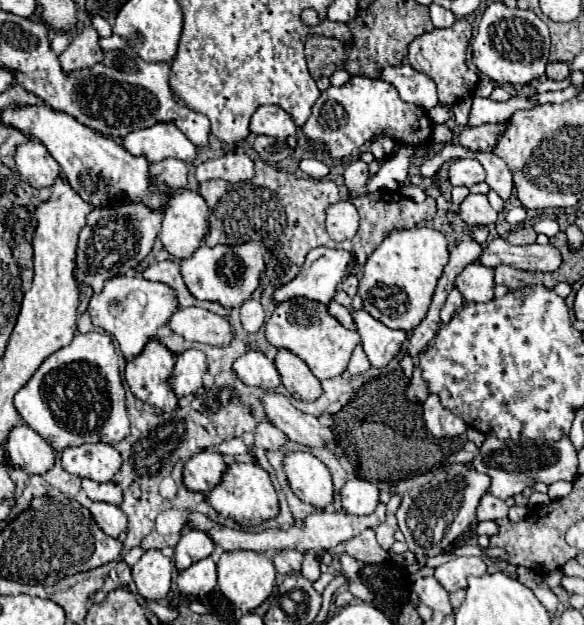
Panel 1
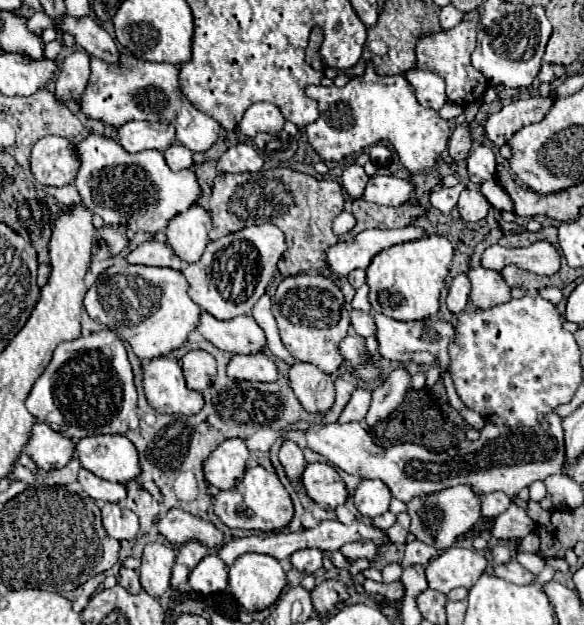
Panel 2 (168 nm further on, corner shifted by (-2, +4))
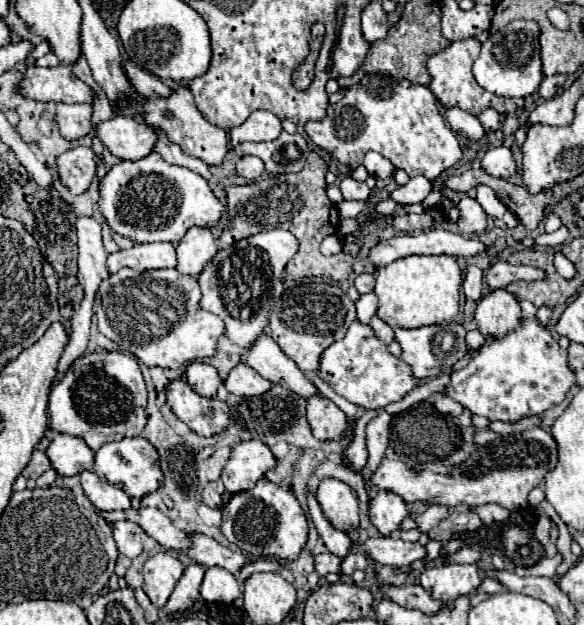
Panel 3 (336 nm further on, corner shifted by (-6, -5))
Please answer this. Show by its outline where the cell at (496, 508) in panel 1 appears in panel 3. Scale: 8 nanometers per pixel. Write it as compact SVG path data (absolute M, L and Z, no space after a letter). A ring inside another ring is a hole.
M496 503L476 507L474 511L480 515L480 519L482 519L482 523L484 523L484 525L492 525L492 523L504 523L504 521L510 517L510 511L508 511L506 507L502 507L502 505L496 505Z

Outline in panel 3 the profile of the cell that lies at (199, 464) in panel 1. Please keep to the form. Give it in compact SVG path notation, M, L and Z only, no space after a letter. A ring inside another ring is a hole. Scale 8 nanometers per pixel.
M240 441L234 445L228 463L222 469L222 483L226 493L234 495L248 491L264 477L268 469L276 465L276 459L268 445L262 441Z

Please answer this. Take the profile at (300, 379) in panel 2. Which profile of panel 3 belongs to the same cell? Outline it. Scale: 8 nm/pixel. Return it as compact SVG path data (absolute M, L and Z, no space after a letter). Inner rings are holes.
M320 393L308 397L306 415L316 439L340 439L346 431L346 413Z

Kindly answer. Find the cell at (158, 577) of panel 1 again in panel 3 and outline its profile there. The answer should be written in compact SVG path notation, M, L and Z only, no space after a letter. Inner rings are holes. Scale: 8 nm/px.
M156 553L144 565L144 591L154 607L164 607L178 579L182 577L184 565L170 553Z

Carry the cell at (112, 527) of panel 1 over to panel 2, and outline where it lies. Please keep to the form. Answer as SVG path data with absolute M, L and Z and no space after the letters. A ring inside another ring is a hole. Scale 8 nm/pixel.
M110 502L104 504L102 520L104 520L104 528L108 536L120 542L134 540L138 534L138 516L120 504L110 504Z

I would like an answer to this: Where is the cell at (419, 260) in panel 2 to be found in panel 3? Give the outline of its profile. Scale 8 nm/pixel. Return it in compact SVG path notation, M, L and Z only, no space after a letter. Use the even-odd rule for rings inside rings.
M410 255L404 259L396 259L394 263L376 271L376 287L378 295L378 317L394 327L414 329L424 325L448 323L456 317L460 309L460 267L456 257L452 255Z

